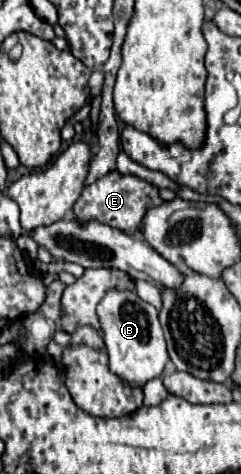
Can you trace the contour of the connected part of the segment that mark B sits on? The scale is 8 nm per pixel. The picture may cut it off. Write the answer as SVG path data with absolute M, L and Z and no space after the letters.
M110 290L98 306L98 318L104 330L112 374L120 376L128 386L144 386L148 380L162 376L170 356L158 322L158 310L154 306L140 302L136 292Z

